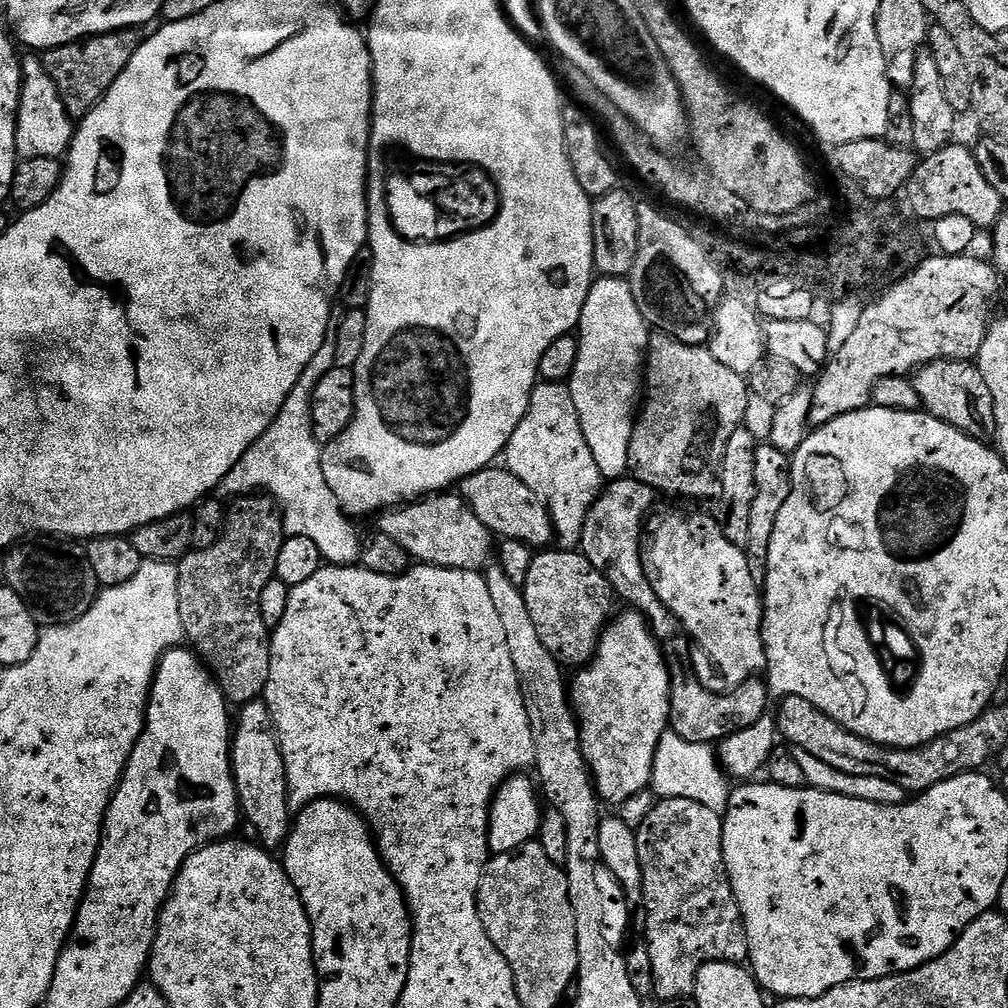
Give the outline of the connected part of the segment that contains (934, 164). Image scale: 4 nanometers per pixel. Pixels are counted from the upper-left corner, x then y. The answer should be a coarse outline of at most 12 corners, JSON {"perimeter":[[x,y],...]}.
{"perimeter":[[957,142],[925,155],[906,185],[911,215],[995,228],[1006,202]]}

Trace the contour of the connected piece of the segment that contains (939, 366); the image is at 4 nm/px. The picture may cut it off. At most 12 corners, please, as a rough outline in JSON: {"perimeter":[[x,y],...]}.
{"perimeter":[[935,360],[911,377],[920,408],[975,440],[994,402],[975,363]]}

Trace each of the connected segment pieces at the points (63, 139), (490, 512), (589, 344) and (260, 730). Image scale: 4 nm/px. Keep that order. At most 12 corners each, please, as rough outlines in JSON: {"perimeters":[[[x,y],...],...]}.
{"perimeters":[[[25,55],[20,160],[63,157],[74,121],[39,55]],[[507,468],[460,481],[493,537],[553,543],[548,505]],[[597,279],[567,385],[608,482],[628,472],[650,326]],[[263,699],[239,709],[232,777],[268,850],[294,823],[276,727]]]}

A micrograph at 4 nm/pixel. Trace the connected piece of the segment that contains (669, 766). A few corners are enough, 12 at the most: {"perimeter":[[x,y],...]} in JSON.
{"perimeter":[[671,730],[650,788],[721,814],[730,780],[710,744]]}

